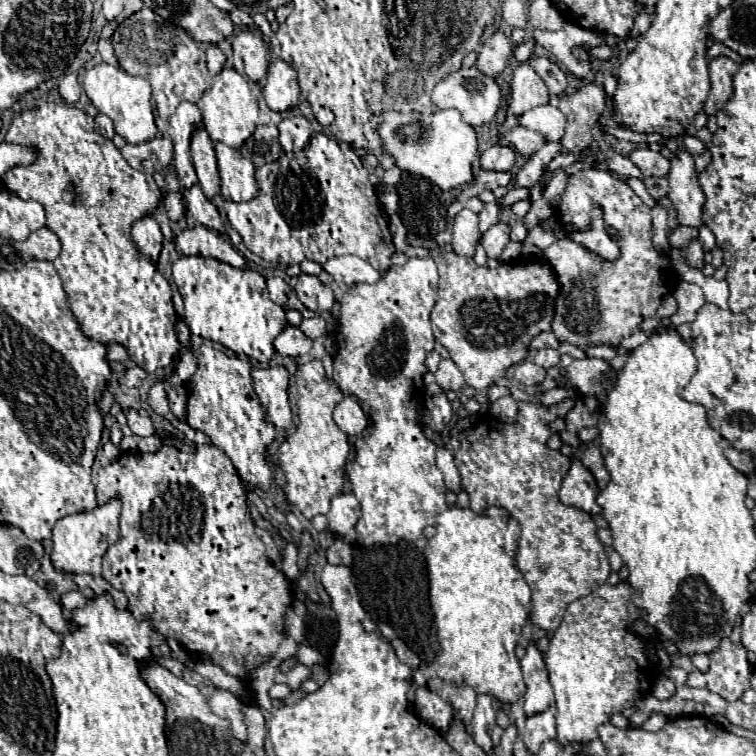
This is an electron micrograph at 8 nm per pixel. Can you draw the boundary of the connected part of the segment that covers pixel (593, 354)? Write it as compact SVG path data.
M589 346L585 350L585 354L589 358L603 358L603 360L611 360L615 356L615 348L613 346Z

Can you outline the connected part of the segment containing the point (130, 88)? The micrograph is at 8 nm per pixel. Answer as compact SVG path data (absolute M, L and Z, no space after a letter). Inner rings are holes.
M101 62L85 72L83 88L91 104L101 114L107 114L113 120L115 132L123 136L129 144L151 140L157 134L157 126L153 122L153 108L151 108L151 86L145 78L129 76L125 70L111 66L107 62Z

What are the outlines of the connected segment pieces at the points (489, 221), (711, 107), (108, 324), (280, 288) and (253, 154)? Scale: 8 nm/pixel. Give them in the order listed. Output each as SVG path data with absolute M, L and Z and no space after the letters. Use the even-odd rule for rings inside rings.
M499 202L485 204L485 208L479 212L479 230L481 230L481 234L485 234L489 230L489 226L495 226L499 222L501 210L503 210L503 206Z
M719 56L719 58L711 60L711 64L709 64L711 92L709 92L709 98L707 98L705 108L703 108L703 112L707 116L717 114L725 106L725 102L731 98L731 94L733 94L733 76L735 76L737 68L739 66L727 56Z
M51 102L23 112L9 126L5 142L33 148L37 154L37 160L31 166L7 170L1 184L21 200L35 200L47 210L47 228L51 228L61 240L61 254L53 264L65 284L69 308L83 334L101 344L123 344L129 358L145 372L171 366L181 350L175 332L177 314L171 302L171 286L131 238L131 224L153 212L161 202L161 192L153 176L133 170L121 156L119 148L97 132L93 118L69 104Z
M271 276L271 278L267 278L267 290L269 290L271 300L273 300L275 304L279 304L279 306L285 308L285 304L287 304L287 294L291 292L289 284L287 284L283 278Z
M261 124L257 126L255 134L243 142L239 152L249 158L255 166L275 162L281 154L281 144L279 144L279 132L277 126L273 124Z

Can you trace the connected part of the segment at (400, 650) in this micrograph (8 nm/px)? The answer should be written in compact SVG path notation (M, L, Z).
M393 640L391 646L393 646L393 650L395 650L395 654L397 654L397 658L399 658L401 662L405 662L405 664L411 666L411 668L417 668L417 666L419 666L421 660L403 644L403 640Z

